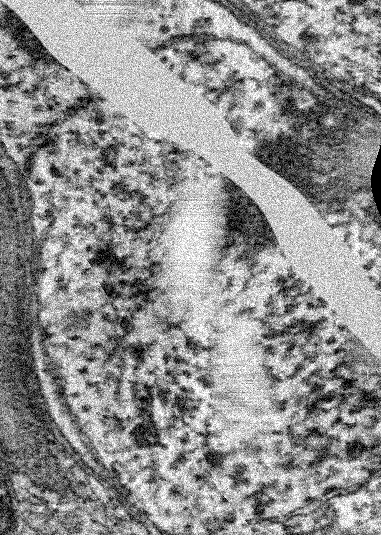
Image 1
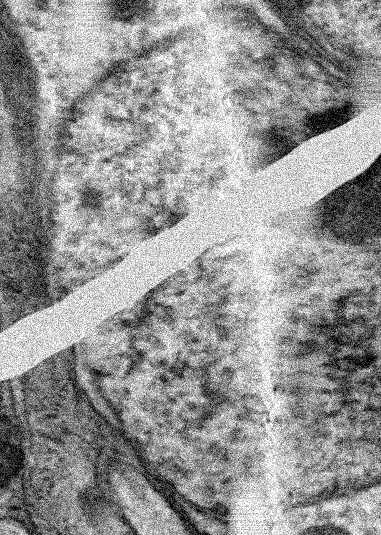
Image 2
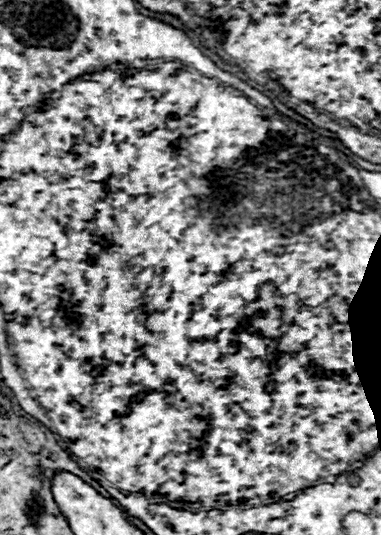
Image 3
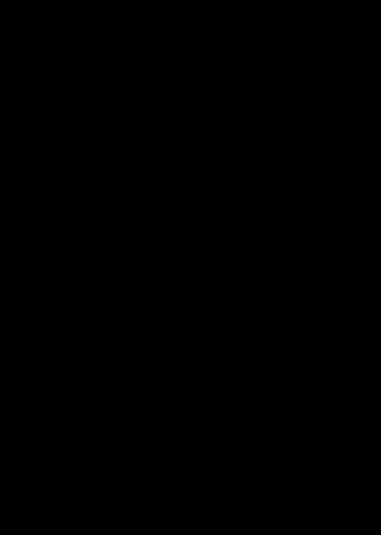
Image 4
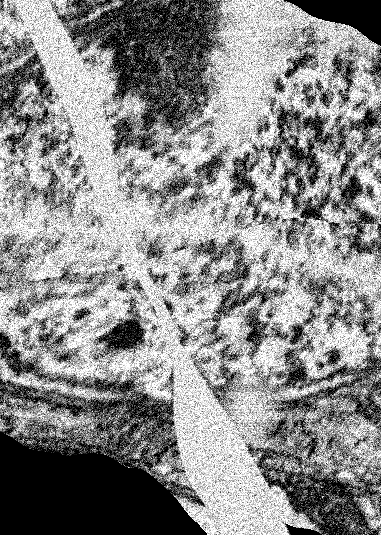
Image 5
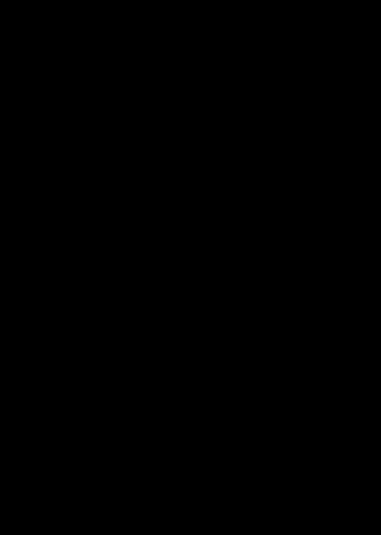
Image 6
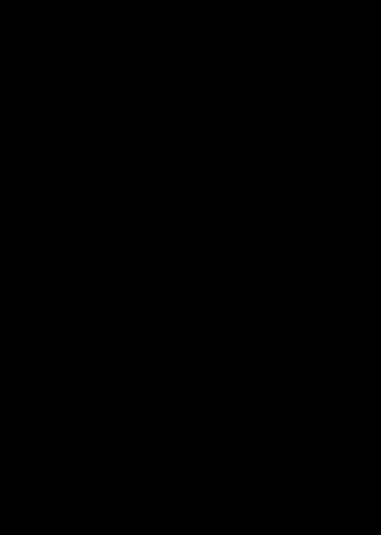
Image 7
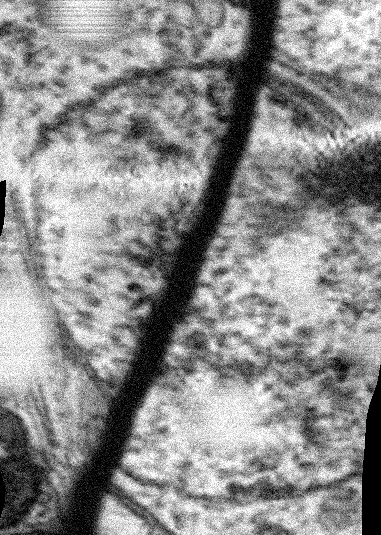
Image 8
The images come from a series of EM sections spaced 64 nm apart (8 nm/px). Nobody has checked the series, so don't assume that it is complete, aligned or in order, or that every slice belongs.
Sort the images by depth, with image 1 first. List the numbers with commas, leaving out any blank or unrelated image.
1, 3, 2, 5, 8

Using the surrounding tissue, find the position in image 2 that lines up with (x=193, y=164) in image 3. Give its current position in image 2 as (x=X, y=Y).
(x=254, y=122)

